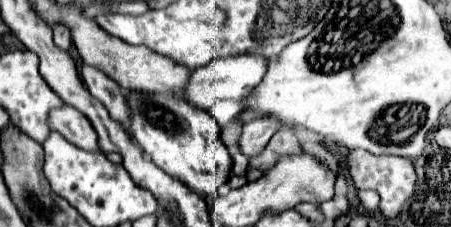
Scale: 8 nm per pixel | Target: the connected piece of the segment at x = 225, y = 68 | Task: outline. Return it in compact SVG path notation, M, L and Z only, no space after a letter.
M241 54L241 56L231 56L231 58L217 58L211 64L193 70L189 86L185 90L185 94L181 98L185 98L189 104L209 110L217 100L225 100L225 98L245 98L247 94L251 94L261 80L265 78L269 68L269 60L265 56L259 54Z

